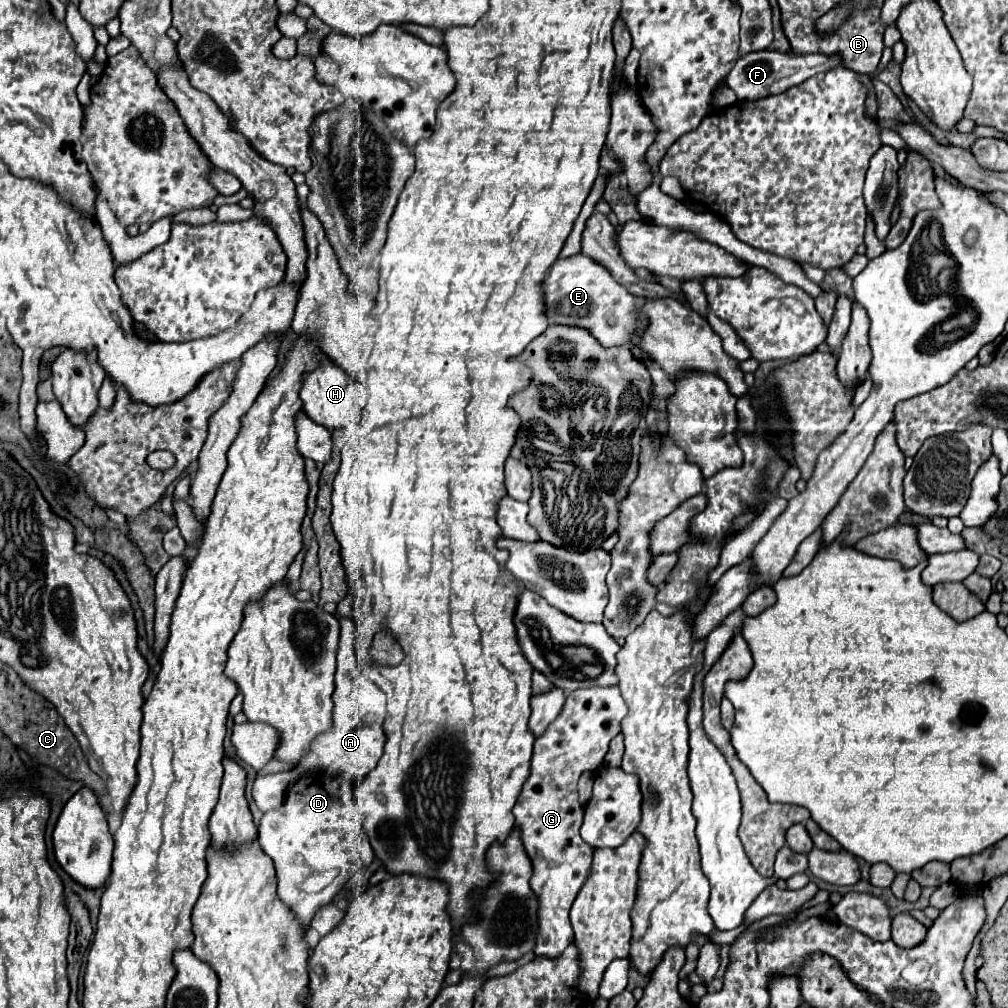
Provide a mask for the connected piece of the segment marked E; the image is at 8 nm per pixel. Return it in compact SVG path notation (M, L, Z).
M582 253L556 260L544 279L544 299L552 323L588 329L602 347L630 347L634 351L636 337L648 325L648 317L640 311L640 299L620 285L606 267Z

